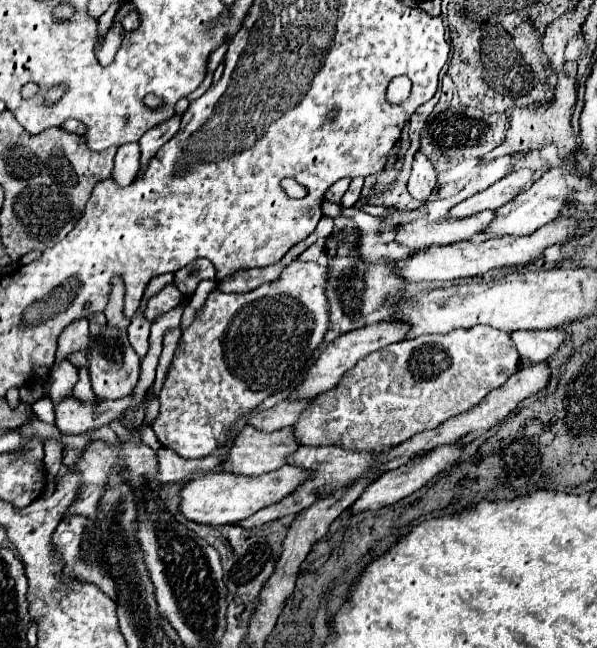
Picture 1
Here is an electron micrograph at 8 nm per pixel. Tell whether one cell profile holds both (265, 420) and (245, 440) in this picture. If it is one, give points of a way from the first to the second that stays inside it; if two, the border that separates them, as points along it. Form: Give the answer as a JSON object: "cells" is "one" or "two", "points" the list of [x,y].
{"cells":"two","points":[[248,426],[255,427],[256,429],[263,431],[264,433],[273,433],[274,431],[286,427],[291,427]]}

